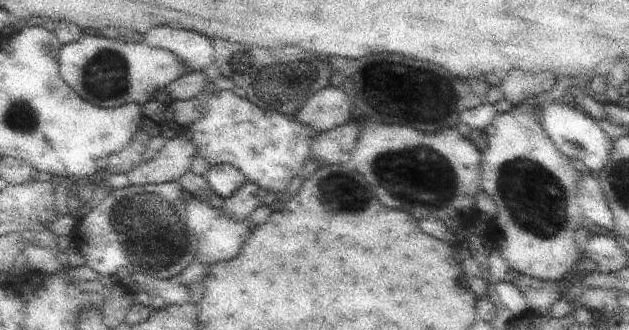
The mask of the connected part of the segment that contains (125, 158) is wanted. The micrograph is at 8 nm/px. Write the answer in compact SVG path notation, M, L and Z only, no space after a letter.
M139 130L129 146L107 158L106 168L110 174L129 173L138 163L145 160L150 153L149 140L149 136Z

